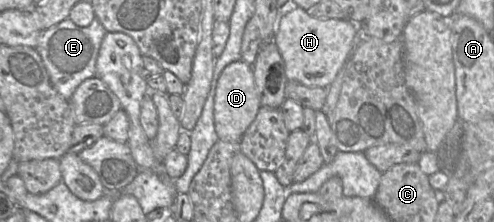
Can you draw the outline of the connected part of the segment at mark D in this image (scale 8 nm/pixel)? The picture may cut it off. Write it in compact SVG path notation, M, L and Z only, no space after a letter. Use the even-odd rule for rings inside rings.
M243 60L228 64L218 78L215 92L214 125L218 138L222 141L240 142L242 135L256 118L261 106L253 67Z

